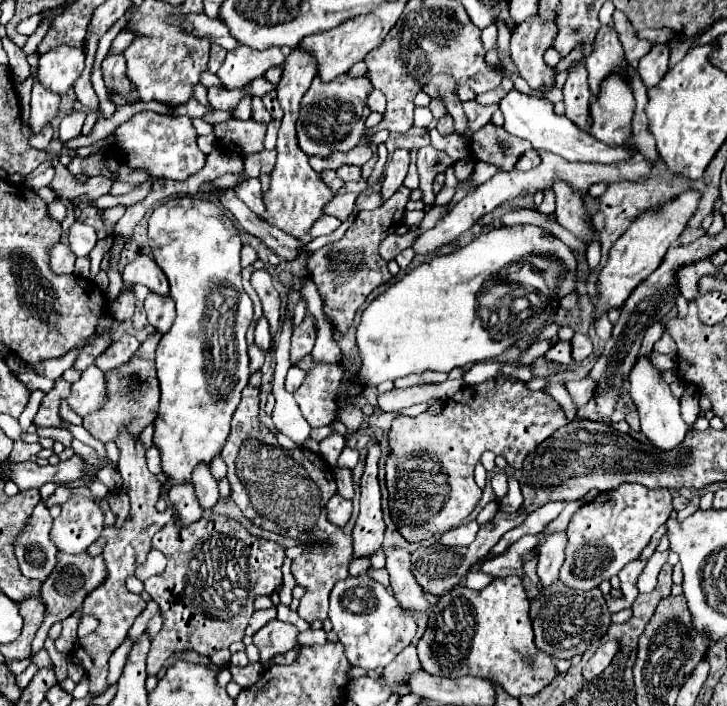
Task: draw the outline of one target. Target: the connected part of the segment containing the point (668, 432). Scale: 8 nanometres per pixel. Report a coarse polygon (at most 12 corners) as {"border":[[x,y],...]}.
{"border":[[650,355],[628,381],[642,431],[660,449],[676,447],[688,425]]}

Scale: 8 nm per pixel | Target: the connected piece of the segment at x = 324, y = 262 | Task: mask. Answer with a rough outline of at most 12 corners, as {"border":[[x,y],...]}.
{"border":[[412,191],[360,213],[334,245],[306,257],[340,335],[392,279],[378,253]]}

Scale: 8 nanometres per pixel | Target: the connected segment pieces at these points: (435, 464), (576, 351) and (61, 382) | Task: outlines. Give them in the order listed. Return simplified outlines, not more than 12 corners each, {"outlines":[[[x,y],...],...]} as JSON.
{"outlines":[[[498,377],[388,431],[392,521],[408,543],[480,501],[486,449],[520,469],[568,419]],[[574,333],[572,357],[582,361],[592,353],[592,341],[588,335]],[[56,379],[34,418],[36,427],[72,427],[60,417],[70,383]]]}

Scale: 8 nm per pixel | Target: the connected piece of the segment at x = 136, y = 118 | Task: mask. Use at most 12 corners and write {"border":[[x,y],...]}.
{"border":[[152,111],[106,153],[132,171],[184,181],[206,155],[190,117]]}

